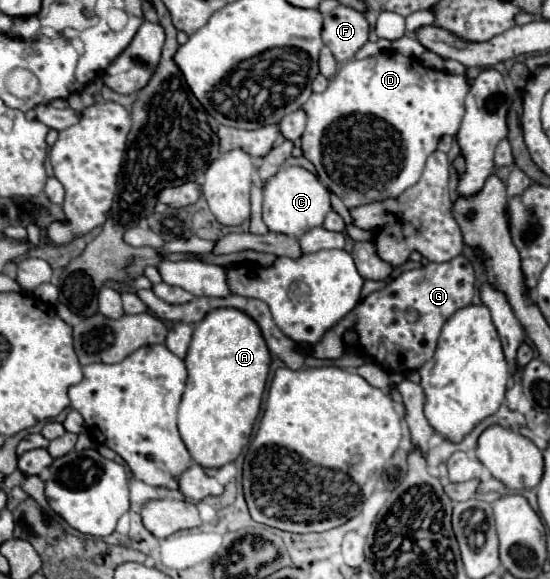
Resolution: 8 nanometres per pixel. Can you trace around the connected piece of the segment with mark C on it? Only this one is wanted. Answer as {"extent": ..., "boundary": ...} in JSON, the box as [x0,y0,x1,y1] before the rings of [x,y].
{"extent":[263,166,331,238],"boundary":[[[301,166],[281,168],[273,178],[267,180],[267,186],[263,190],[263,222],[269,226],[271,232],[281,232],[299,238],[311,228],[323,224],[325,214],[331,210],[329,198],[331,192],[319,182],[317,174]]]}

